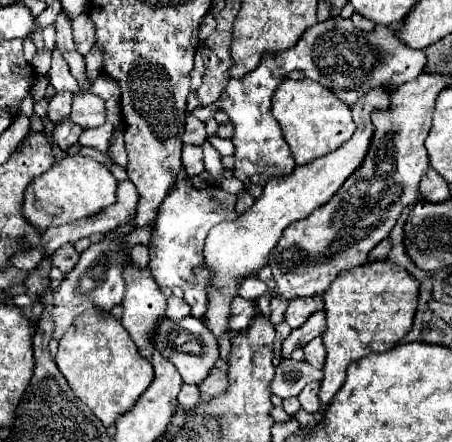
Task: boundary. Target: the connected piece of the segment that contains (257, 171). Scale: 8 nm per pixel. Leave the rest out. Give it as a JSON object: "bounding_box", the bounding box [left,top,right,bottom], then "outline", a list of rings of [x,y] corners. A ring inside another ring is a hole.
{"bounding_box":[192,16,424,186],"outline":[[[336,16],[334,20],[324,20],[310,26],[296,42],[296,46],[276,54],[264,52],[262,62],[256,70],[248,72],[242,78],[232,78],[218,102],[206,108],[192,110],[192,116],[208,120],[208,114],[214,114],[218,110],[226,112],[230,122],[234,124],[234,176],[242,182],[266,186],[266,180],[290,176],[296,166],[290,156],[288,144],[282,138],[278,122],[274,120],[270,110],[272,94],[286,78],[286,74],[290,74],[292,70],[304,72],[308,78],[320,82],[324,88],[344,100],[346,106],[352,108],[366,92],[370,92],[370,88],[398,88],[400,84],[414,80],[424,70],[424,66],[424,50],[408,48],[388,26],[376,26],[372,32],[362,32],[354,28],[352,20]]]}

